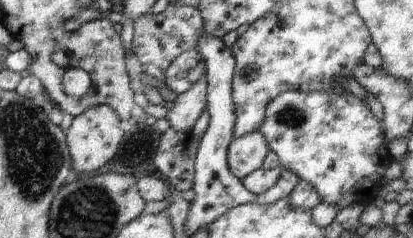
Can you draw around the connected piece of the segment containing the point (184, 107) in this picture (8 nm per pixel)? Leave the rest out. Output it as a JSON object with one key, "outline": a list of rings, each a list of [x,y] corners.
{"outline":[[[207,76],[203,80],[199,80],[191,92],[185,92],[181,96],[177,96],[175,106],[167,108],[169,112],[169,120],[171,126],[183,134],[189,134],[199,118],[203,116],[203,112],[209,108],[209,80]]]}

